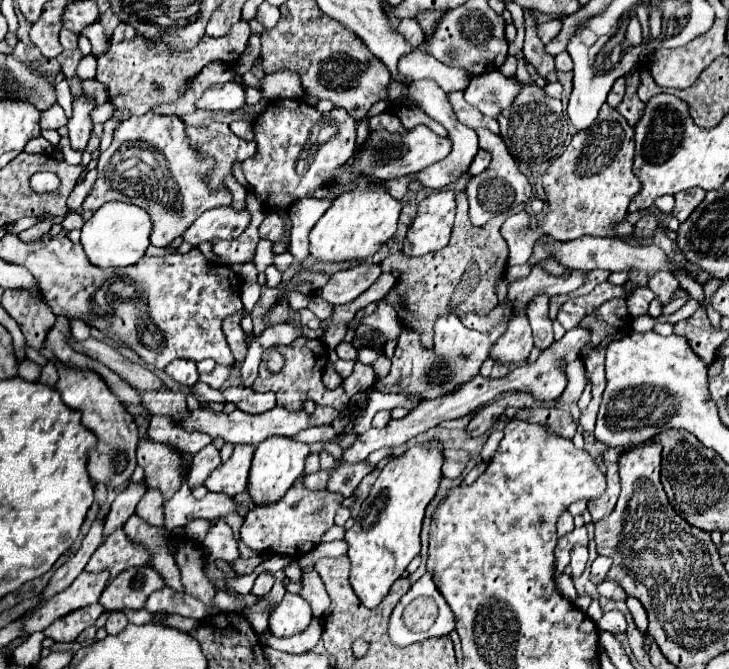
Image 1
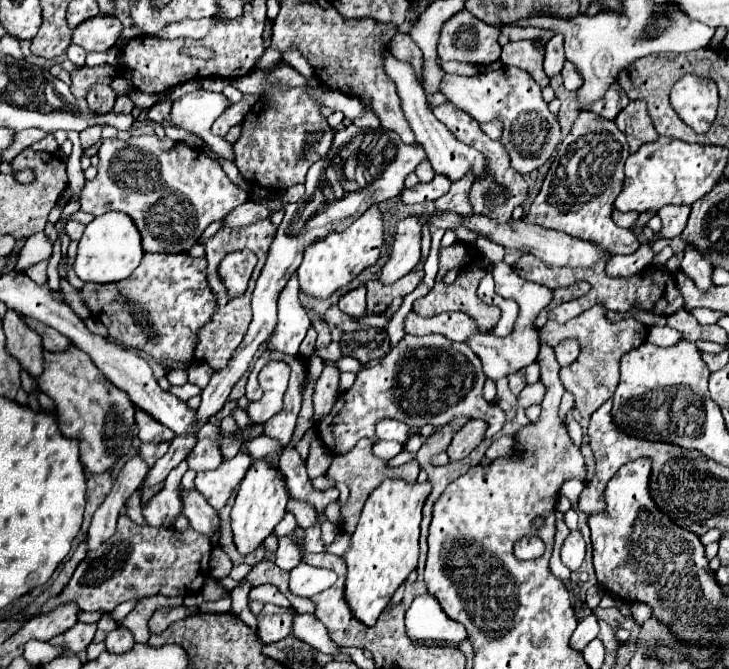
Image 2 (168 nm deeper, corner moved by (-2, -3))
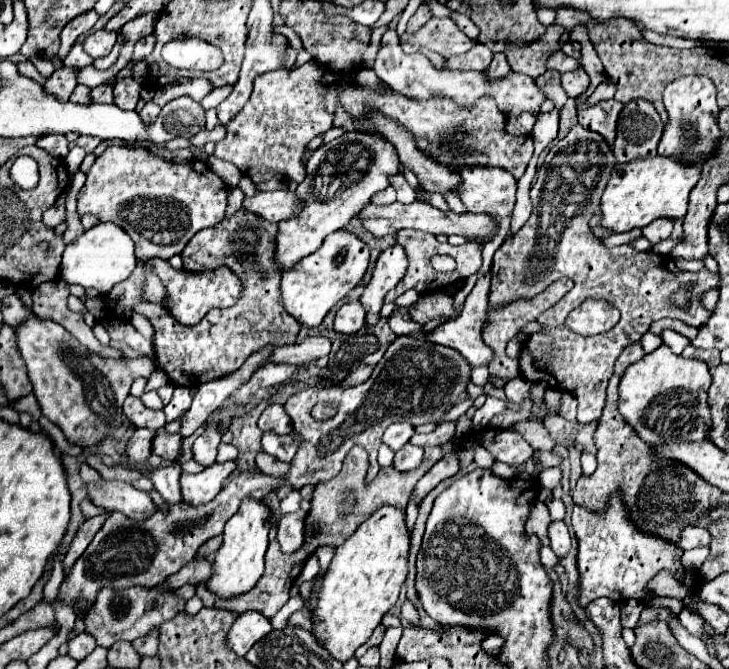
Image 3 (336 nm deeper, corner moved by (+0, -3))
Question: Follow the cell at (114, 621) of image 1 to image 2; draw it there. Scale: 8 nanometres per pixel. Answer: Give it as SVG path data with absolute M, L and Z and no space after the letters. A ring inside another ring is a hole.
M119 625L117 629L113 629L107 639L105 639L105 645L107 645L107 651L111 653L123 653L123 651L129 651L133 647L135 639L131 635L131 631L123 625Z

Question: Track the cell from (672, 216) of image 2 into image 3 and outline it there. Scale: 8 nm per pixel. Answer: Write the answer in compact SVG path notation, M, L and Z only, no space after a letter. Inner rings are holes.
M657 219L657 223L649 223L649 227L641 229L641 235L651 243L657 245L659 241L667 239L671 235L673 229L673 221L671 219Z

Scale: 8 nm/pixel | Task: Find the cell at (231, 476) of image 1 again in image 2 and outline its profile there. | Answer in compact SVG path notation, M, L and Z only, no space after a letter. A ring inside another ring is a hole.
M239 451L233 459L225 459L217 469L197 473L195 489L207 499L211 507L217 511L223 509L233 493L233 489L241 483L243 475L251 467L251 455Z

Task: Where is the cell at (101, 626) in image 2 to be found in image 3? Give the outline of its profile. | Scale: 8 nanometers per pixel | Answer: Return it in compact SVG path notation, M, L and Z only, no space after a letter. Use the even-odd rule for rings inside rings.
M165 581L157 583L155 587L127 587L127 589L113 589L103 587L97 593L97 601L93 603L91 611L85 615L85 631L97 639L97 645L111 649L117 641L135 641L139 637L149 635L153 629L159 629L161 623L173 619L185 607L185 599L171 593Z

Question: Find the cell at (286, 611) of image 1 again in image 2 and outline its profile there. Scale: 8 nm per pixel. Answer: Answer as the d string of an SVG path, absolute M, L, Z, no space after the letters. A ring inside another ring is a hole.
M267 603L257 617L259 639L263 643L275 643L275 641L285 639L287 635L293 633L293 617L295 617L293 609Z

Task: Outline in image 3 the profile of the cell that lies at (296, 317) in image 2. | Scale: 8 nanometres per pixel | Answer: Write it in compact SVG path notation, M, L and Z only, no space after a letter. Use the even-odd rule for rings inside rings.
M265 347L265 351L261 351L261 355L253 355L253 359L249 359L245 363L245 367L241 367L241 371L233 373L233 375L227 375L225 379L217 379L213 383L203 383L195 397L193 397L193 403L189 407L189 411L183 415L181 419L181 431L179 435L183 439L191 437L205 421L207 417L233 393L237 391L243 383L249 381L249 377L255 373L255 367L259 363L263 363L269 355L271 355L273 347Z

